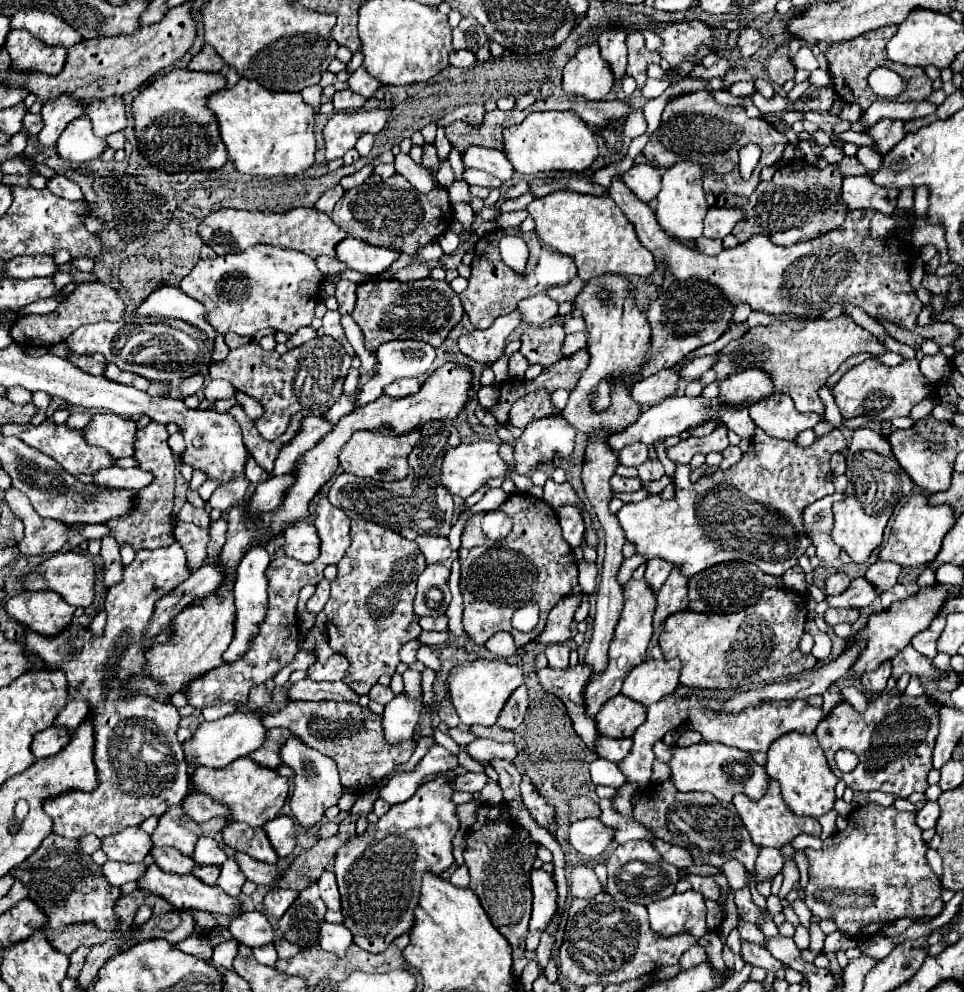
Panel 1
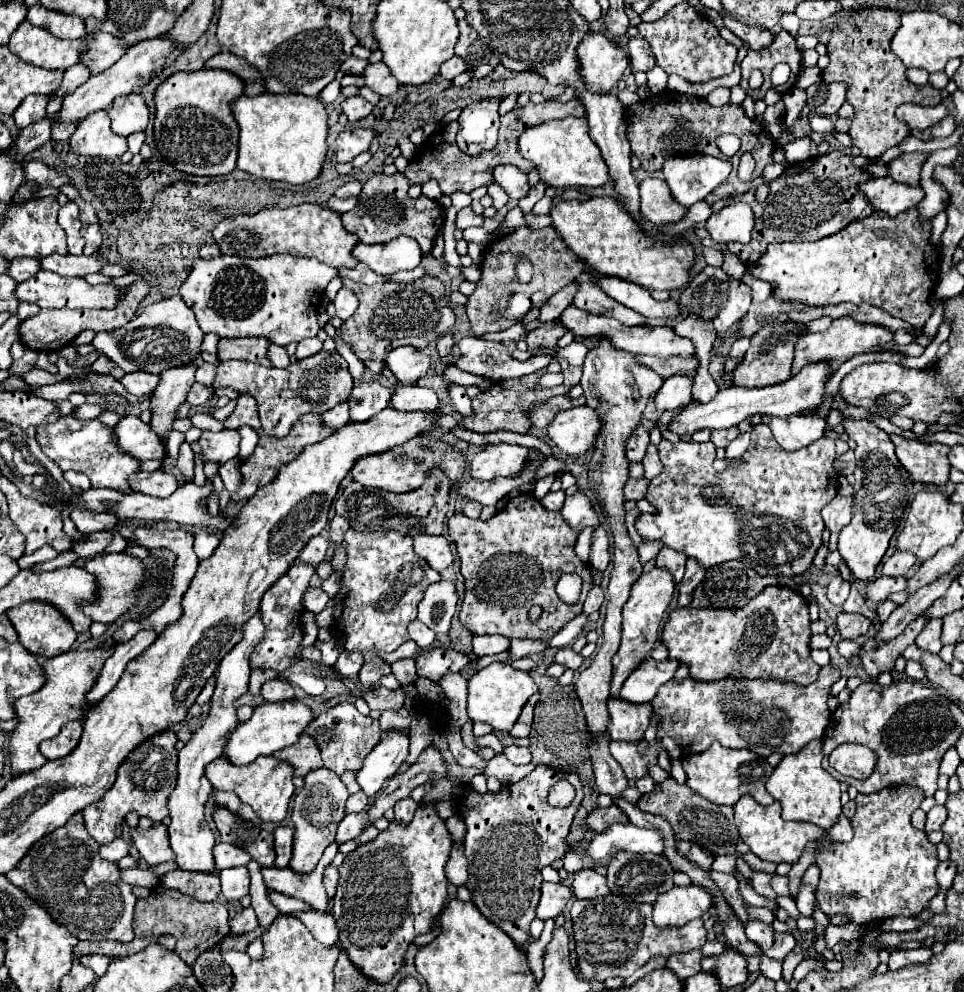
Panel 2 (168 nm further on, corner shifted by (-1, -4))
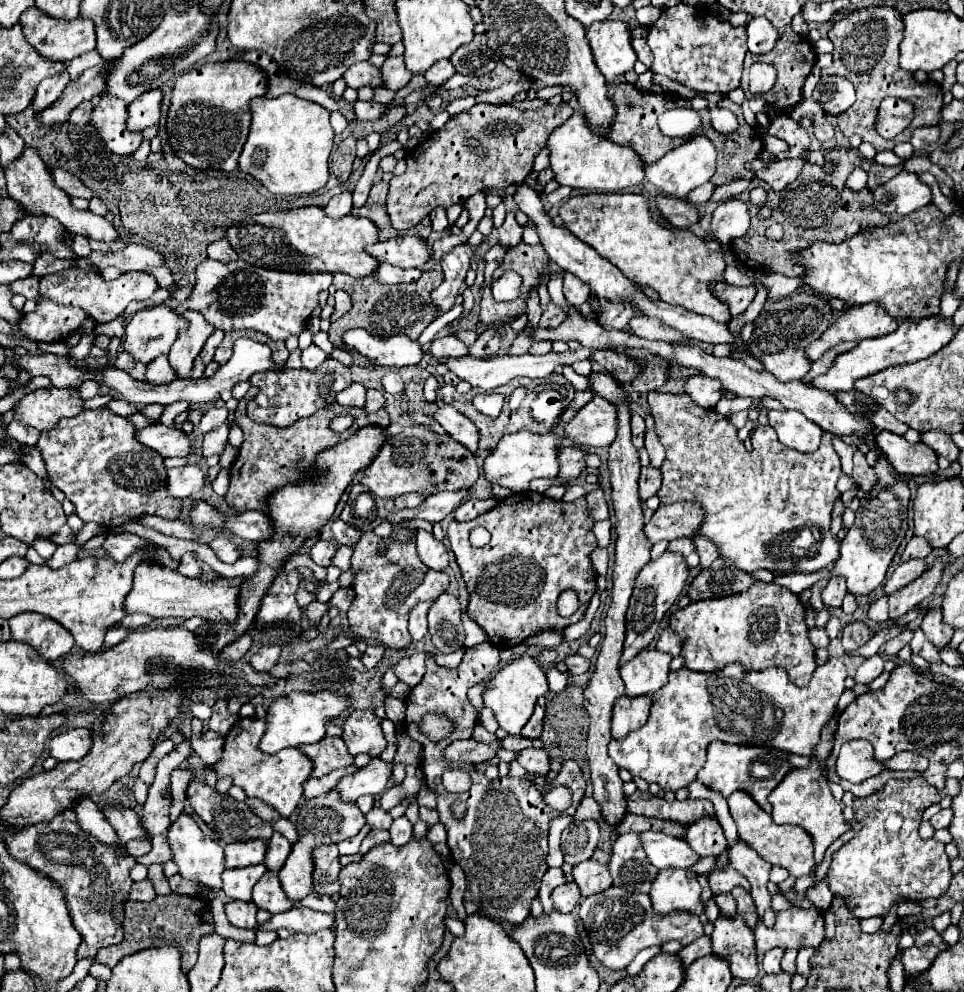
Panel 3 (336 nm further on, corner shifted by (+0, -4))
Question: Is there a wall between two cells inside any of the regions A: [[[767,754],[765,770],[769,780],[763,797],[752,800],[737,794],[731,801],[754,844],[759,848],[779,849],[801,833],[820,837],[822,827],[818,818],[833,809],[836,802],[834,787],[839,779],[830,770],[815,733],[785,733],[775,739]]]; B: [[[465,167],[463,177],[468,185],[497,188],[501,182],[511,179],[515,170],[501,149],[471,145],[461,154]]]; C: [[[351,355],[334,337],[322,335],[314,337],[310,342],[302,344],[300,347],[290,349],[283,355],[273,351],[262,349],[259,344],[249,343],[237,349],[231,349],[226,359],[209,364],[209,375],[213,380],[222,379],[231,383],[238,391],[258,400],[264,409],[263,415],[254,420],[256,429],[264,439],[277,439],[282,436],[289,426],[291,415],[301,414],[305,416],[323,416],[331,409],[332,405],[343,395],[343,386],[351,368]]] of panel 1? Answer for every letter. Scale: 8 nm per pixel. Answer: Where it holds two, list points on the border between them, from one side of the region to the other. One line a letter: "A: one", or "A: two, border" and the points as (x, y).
A: two, border (769, 778), (772, 777), (778, 782), (781, 797), (793, 812), (817, 818)
B: two, border (465, 168), (473, 167), (483, 170), (497, 176), (501, 181)
C: one

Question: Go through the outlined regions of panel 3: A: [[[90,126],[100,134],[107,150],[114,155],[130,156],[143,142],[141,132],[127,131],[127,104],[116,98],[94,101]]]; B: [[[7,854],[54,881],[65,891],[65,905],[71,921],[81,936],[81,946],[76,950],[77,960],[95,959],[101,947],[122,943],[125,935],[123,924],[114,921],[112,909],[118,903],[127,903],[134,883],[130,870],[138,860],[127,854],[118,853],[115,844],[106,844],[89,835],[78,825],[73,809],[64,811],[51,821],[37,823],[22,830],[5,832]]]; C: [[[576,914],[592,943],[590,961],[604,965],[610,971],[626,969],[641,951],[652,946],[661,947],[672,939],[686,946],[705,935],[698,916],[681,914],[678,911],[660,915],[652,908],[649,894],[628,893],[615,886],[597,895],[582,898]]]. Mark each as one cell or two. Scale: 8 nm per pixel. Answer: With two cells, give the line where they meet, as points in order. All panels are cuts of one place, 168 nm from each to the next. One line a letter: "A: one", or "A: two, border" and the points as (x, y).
A: one
B: one
C: one

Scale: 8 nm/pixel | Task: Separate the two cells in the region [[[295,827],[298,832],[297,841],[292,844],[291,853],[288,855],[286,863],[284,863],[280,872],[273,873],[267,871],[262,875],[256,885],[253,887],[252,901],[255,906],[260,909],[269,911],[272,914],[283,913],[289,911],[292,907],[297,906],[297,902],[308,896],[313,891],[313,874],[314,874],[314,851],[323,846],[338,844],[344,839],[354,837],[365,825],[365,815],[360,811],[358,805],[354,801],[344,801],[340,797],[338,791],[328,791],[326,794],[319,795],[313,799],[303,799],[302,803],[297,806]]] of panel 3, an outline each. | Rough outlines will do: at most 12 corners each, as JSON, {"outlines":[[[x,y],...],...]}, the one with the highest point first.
{"outlines":[[[328,791],[297,806],[297,841],[277,874],[299,902],[314,851],[354,837],[365,815]],[[267,871],[253,887],[255,906],[272,914],[297,902],[286,895],[278,874]]]}

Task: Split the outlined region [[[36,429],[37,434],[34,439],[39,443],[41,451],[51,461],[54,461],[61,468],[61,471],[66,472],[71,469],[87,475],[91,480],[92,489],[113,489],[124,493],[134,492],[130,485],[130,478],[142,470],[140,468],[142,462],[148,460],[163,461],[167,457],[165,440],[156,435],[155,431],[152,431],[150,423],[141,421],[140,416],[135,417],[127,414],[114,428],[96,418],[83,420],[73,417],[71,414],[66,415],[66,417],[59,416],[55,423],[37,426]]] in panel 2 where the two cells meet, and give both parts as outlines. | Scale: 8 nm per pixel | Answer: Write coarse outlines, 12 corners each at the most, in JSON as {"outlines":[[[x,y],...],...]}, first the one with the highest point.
{"outlines":[[[73,414],[37,426],[41,451],[89,477],[92,489],[134,492],[142,461],[114,427]],[[140,416],[114,428],[116,446],[142,462],[163,461],[165,440]]]}

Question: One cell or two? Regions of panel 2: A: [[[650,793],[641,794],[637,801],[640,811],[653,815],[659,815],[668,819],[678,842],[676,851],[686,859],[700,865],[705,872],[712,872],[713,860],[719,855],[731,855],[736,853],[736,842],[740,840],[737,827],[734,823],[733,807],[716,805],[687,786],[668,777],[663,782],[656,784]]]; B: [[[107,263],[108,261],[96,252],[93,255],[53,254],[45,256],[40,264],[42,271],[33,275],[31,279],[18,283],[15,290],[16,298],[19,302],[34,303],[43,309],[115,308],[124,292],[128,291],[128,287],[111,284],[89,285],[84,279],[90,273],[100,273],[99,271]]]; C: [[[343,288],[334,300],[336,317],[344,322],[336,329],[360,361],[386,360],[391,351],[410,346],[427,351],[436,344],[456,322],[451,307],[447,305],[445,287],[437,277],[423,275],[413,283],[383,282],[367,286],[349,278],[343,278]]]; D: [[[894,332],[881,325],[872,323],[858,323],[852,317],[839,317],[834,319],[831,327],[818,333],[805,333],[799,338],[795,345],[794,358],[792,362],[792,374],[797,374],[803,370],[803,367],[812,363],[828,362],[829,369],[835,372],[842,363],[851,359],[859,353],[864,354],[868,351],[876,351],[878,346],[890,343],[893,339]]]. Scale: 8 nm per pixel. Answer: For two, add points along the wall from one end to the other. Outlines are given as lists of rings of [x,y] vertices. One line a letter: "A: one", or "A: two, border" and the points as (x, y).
A: two, border (678, 840), (697, 842), (715, 857)
B: two, border (42, 270), (51, 270), (56, 274), (64, 276), (83, 277)
C: two, border (343, 288), (348, 288), (358, 299), (357, 307), (344, 322)
D: one

